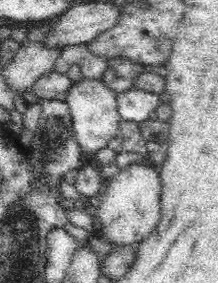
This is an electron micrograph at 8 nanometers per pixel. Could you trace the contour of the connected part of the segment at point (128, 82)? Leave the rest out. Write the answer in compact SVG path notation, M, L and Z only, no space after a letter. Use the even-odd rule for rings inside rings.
M112 57L108 59L107 69L103 72L101 80L121 93L133 88L135 79L144 72L143 64L137 64L125 57Z

